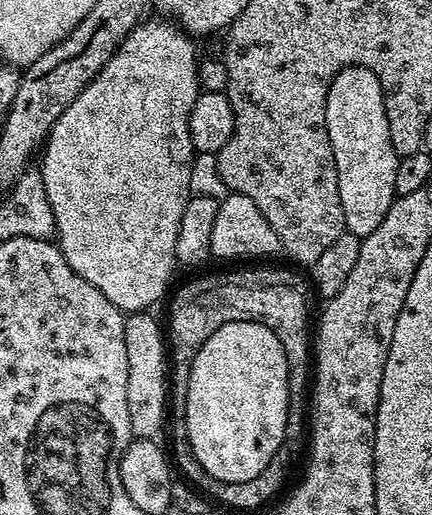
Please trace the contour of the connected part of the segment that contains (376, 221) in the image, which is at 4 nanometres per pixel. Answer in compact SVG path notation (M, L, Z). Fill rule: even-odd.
M350 66L334 77L326 97L326 131L330 137L330 150L334 154L334 171L338 174L340 208L344 212L346 230L364 239L376 232L384 216L388 216L388 208L396 197L396 168L400 157L394 148L392 118L388 113L382 81L371 70L363 66Z

